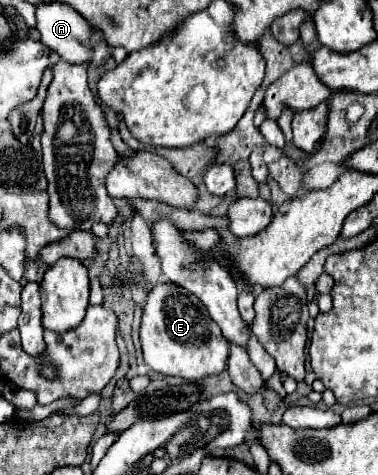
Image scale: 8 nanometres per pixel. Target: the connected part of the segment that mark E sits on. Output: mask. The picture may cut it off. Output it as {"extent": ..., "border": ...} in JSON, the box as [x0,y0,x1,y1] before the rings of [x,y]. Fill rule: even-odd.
{"extent":[141,285,229,381],"border":[[[155,285],[143,307],[141,345],[145,363],[163,375],[181,377],[185,381],[197,381],[203,377],[219,375],[229,357],[229,343],[223,337],[219,325],[211,321],[203,303],[179,285]]]}

